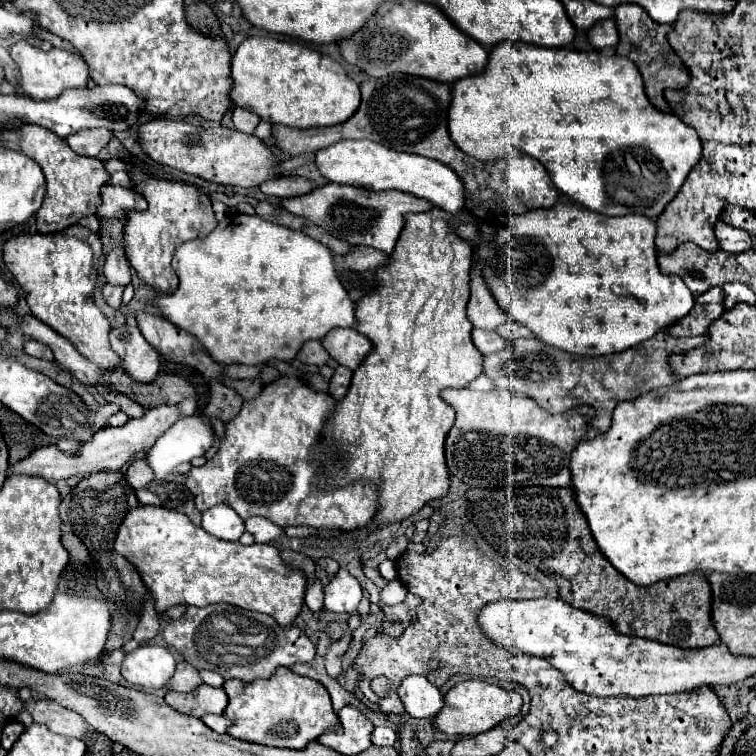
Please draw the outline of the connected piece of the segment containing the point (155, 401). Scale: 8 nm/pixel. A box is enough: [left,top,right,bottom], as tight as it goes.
[109,369,195,409]

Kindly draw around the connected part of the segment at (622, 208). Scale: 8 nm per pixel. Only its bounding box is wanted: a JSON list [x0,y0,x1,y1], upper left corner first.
[449,41,701,219]

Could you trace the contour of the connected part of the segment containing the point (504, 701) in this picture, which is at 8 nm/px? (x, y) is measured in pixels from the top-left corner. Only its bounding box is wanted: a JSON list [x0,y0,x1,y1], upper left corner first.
[435,679,523,737]

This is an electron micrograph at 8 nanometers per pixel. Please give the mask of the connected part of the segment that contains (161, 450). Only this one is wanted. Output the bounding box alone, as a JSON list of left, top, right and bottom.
[145,415,213,481]

